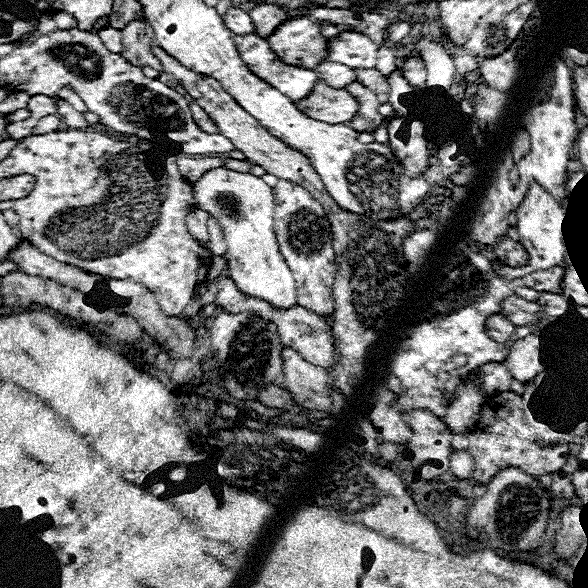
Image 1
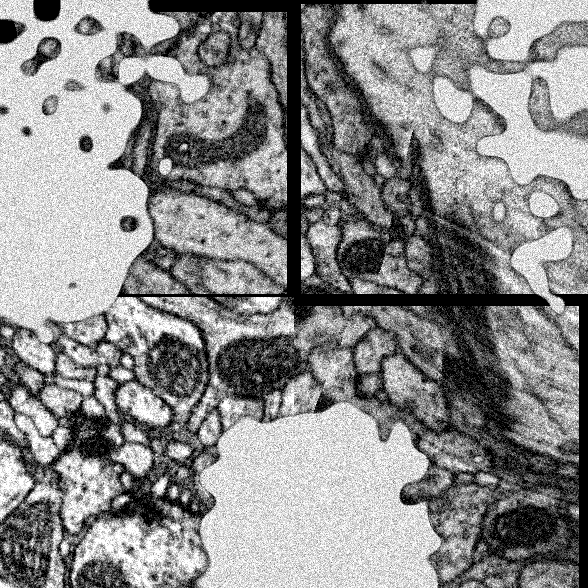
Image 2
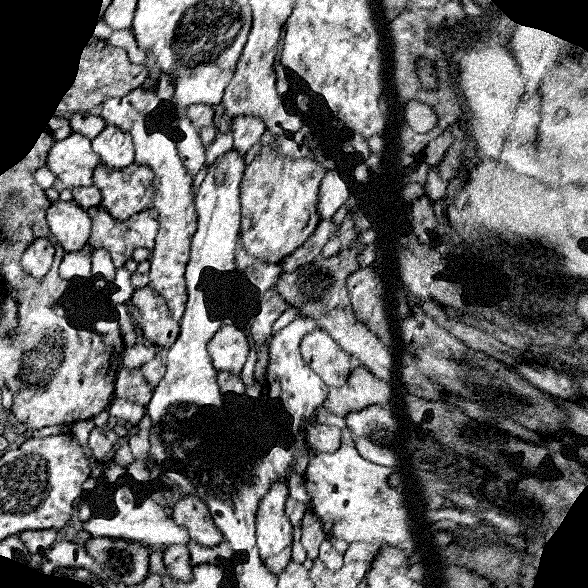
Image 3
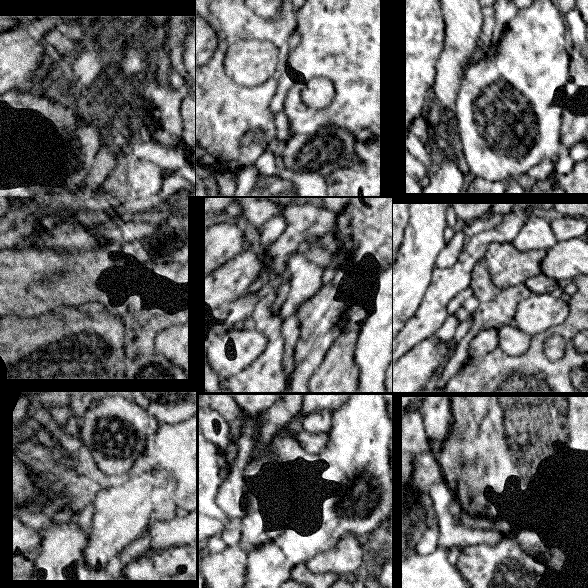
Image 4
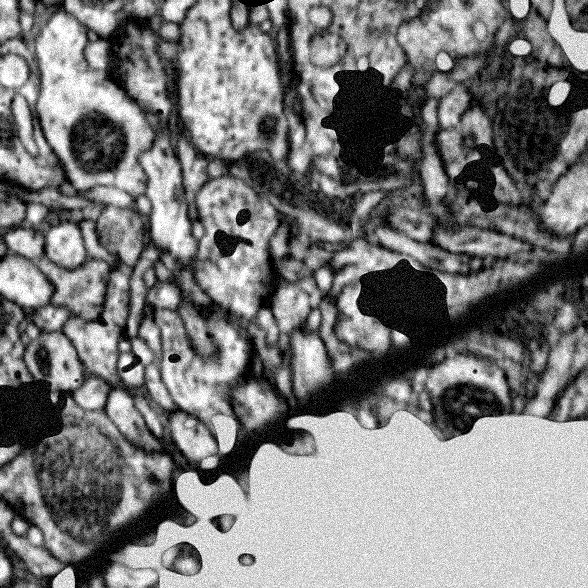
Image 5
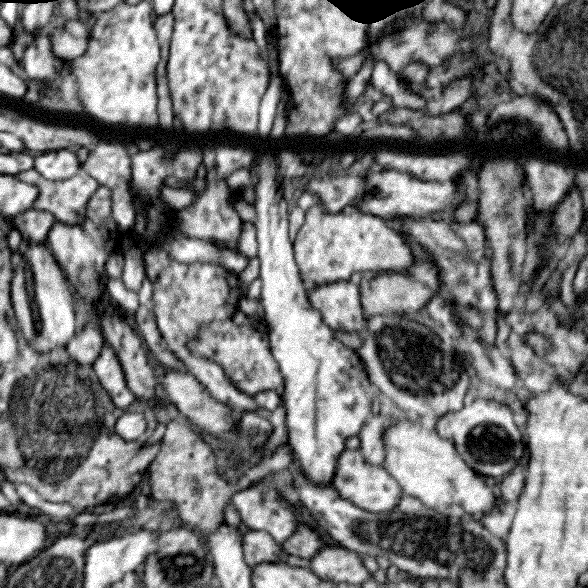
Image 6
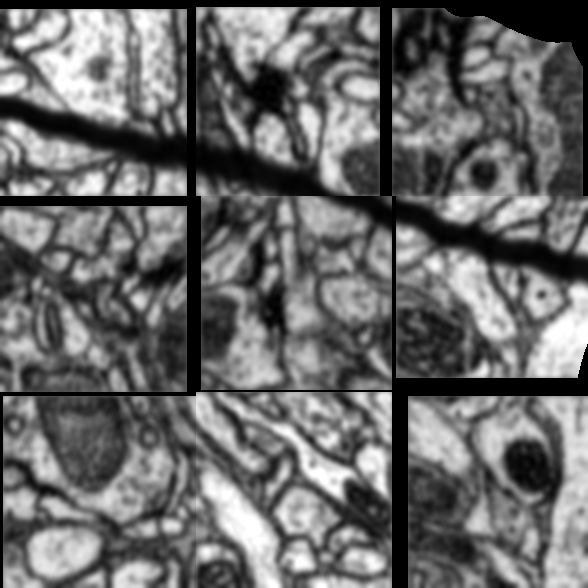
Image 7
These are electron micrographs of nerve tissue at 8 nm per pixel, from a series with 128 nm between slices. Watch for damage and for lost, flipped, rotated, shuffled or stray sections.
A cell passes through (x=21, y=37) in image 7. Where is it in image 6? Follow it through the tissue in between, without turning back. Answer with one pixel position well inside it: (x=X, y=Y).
(x=62, y=43)

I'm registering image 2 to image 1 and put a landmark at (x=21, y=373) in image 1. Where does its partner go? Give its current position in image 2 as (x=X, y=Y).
(x=364, y=26)

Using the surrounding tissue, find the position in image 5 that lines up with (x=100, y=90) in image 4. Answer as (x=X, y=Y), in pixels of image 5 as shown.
(x=498, y=58)

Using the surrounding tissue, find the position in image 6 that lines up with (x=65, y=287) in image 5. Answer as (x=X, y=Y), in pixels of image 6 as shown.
(x=52, y=200)

